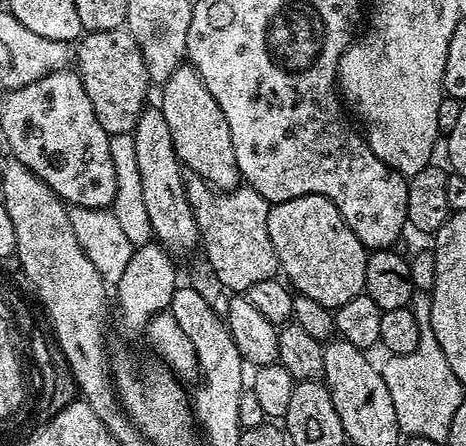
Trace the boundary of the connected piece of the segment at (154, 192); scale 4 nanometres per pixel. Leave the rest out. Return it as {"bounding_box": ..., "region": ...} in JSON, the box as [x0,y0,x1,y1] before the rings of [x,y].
{"bounding_box":[132,109,199,256],"region":[[[143,109],[132,132],[136,145],[136,165],[140,168],[140,189],[144,197],[144,209],[148,209],[148,221],[152,221],[154,239],[175,256],[186,255],[199,246],[198,226],[192,217],[192,209],[186,196],[184,168],[178,162],[178,154],[172,145],[172,132],[160,109]]]}

